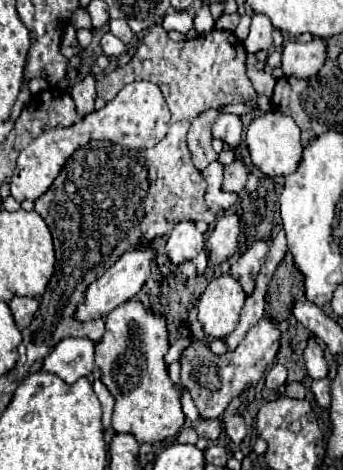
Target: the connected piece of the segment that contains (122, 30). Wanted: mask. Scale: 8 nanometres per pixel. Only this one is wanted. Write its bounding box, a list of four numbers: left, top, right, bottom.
[110,18,134,44]

